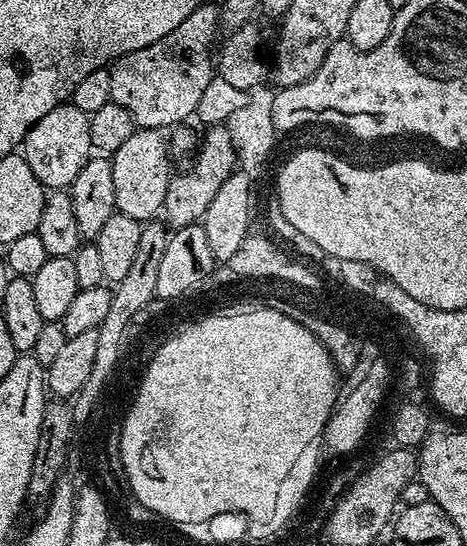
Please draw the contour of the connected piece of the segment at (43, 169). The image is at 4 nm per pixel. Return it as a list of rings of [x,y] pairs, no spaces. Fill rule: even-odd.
[[[69,102],[58,104],[41,122],[37,122],[25,134],[21,145],[21,154],[25,162],[29,162],[29,170],[37,174],[37,178],[42,182],[47,190],[67,190],[81,174],[81,166],[91,159],[93,149],[89,142],[89,122],[90,115],[77,106]]]

